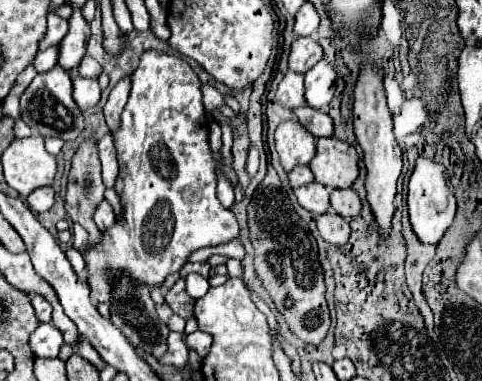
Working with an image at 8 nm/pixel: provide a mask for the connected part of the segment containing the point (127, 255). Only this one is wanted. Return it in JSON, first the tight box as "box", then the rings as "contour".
{"box":[72,49,238,301],"contour":[[[148,49],[142,53],[138,69],[132,73],[130,99],[122,111],[120,127],[112,133],[120,173],[116,179],[116,191],[122,199],[122,221],[104,231],[104,241],[96,247],[86,247],[88,233],[78,223],[72,225],[74,247],[84,255],[88,267],[88,285],[92,291],[100,293],[100,301],[110,301],[110,289],[116,275],[126,273],[144,281],[146,285],[160,285],[166,275],[180,271],[186,257],[202,247],[216,247],[238,237],[236,215],[220,205],[216,199],[216,177],[214,161],[208,145],[208,119],[202,105],[200,79],[190,69],[190,65],[174,55],[162,53],[158,49]]]}

